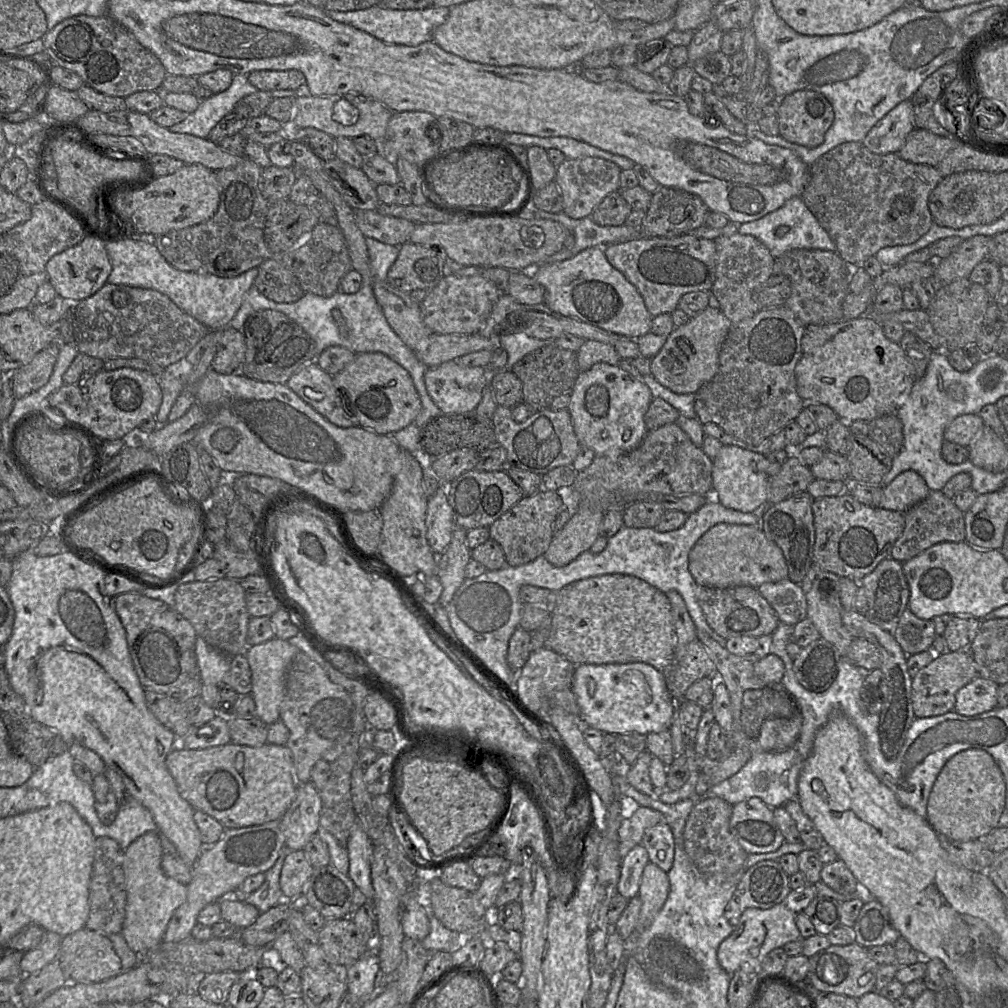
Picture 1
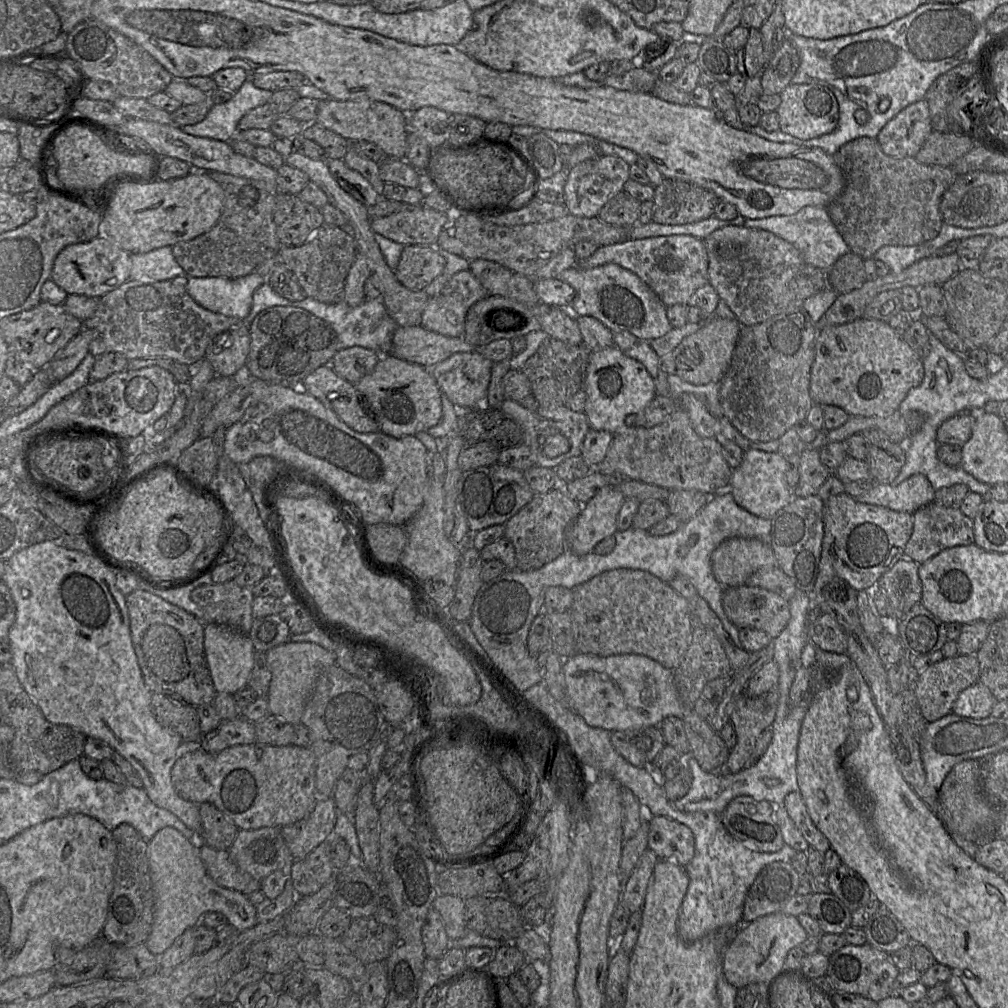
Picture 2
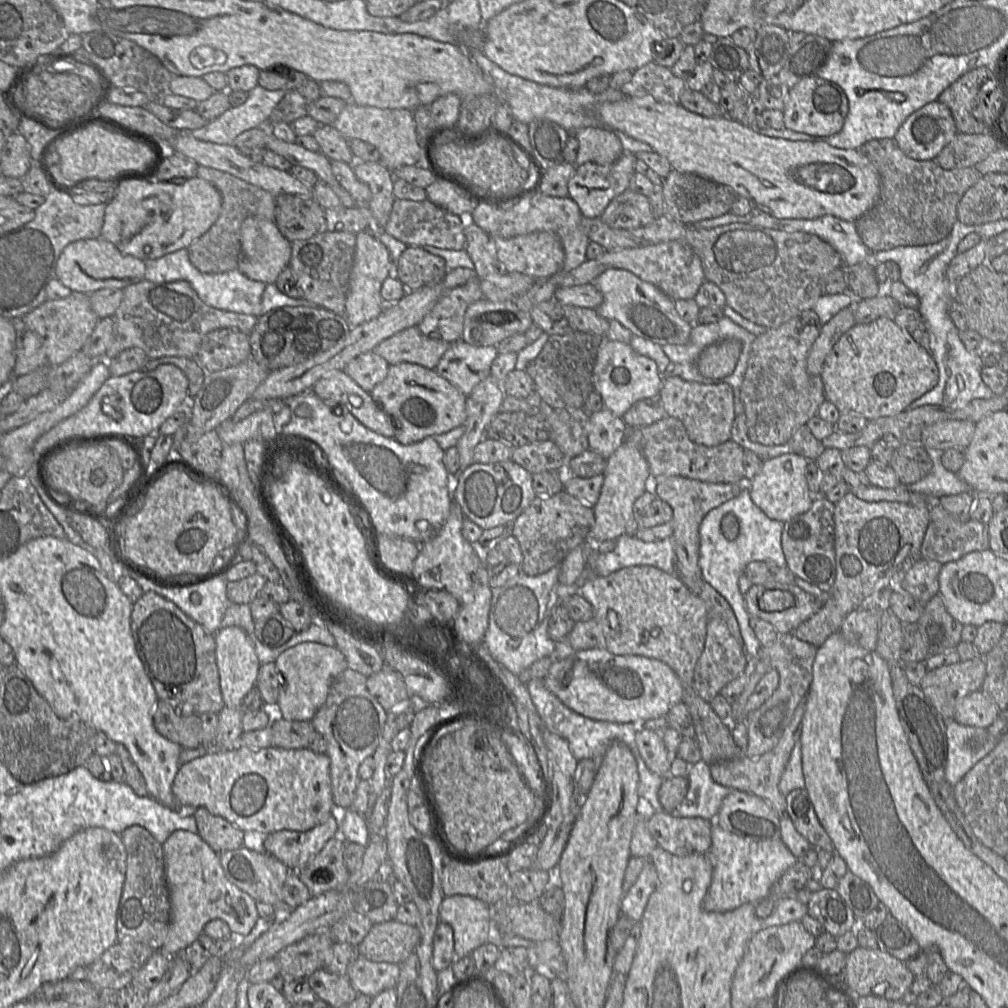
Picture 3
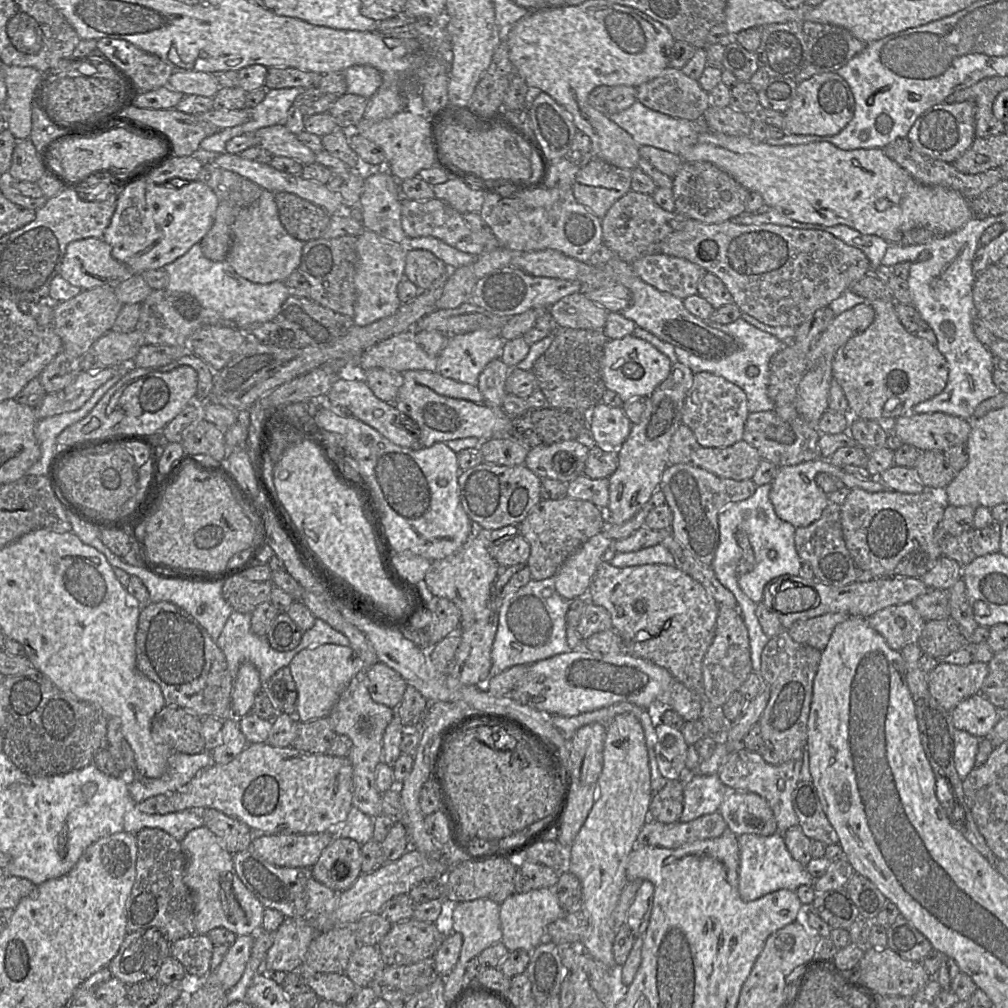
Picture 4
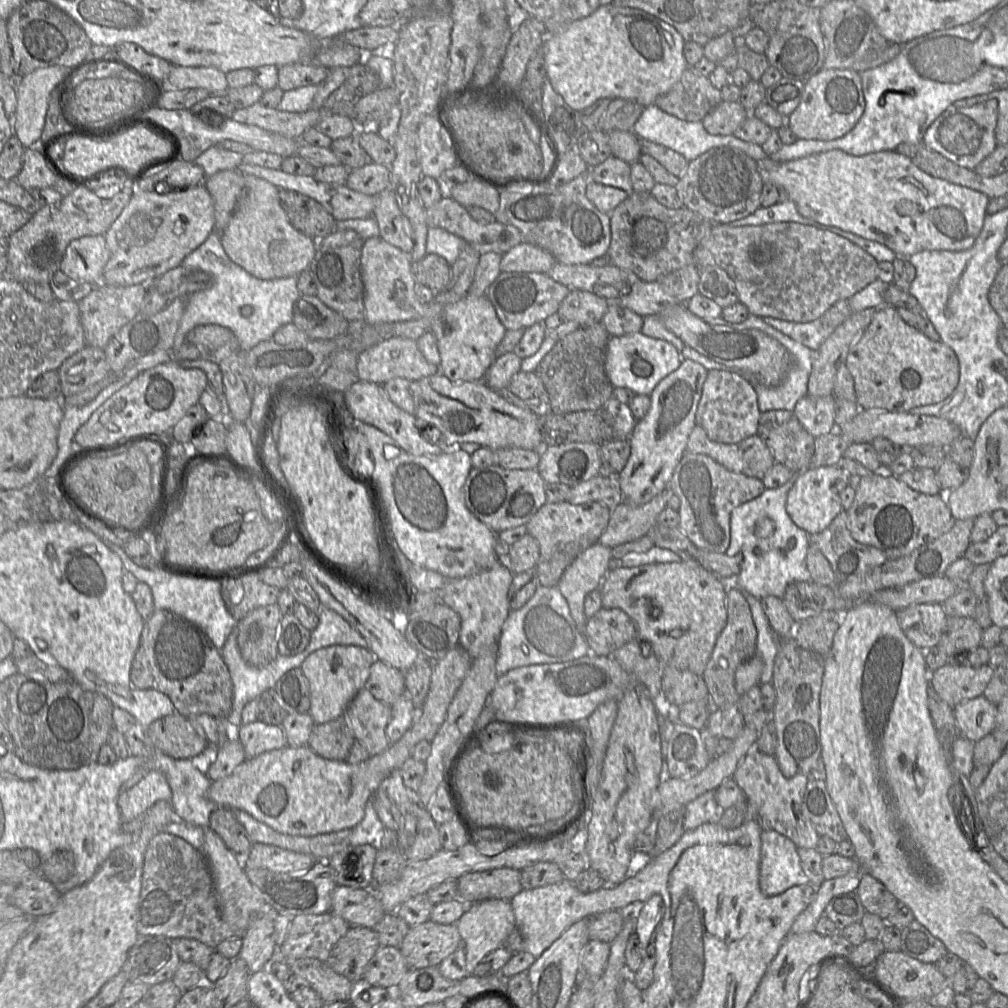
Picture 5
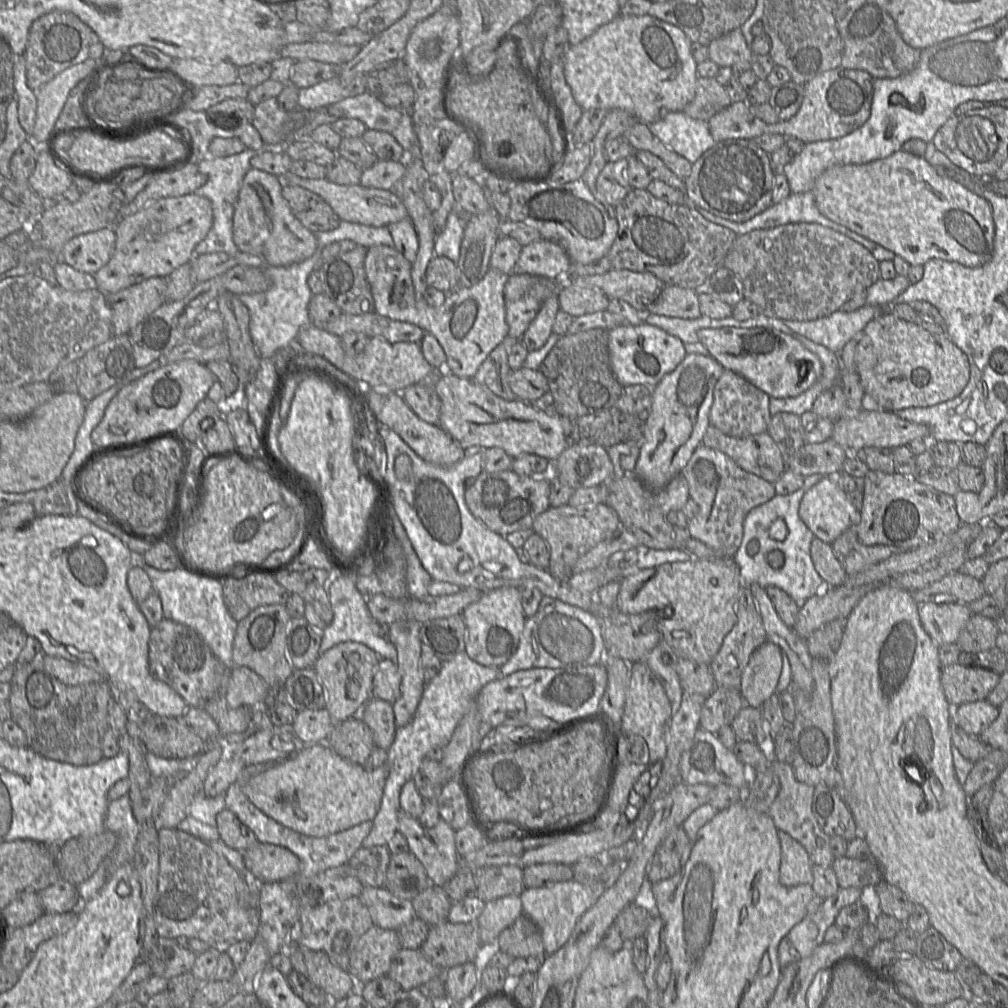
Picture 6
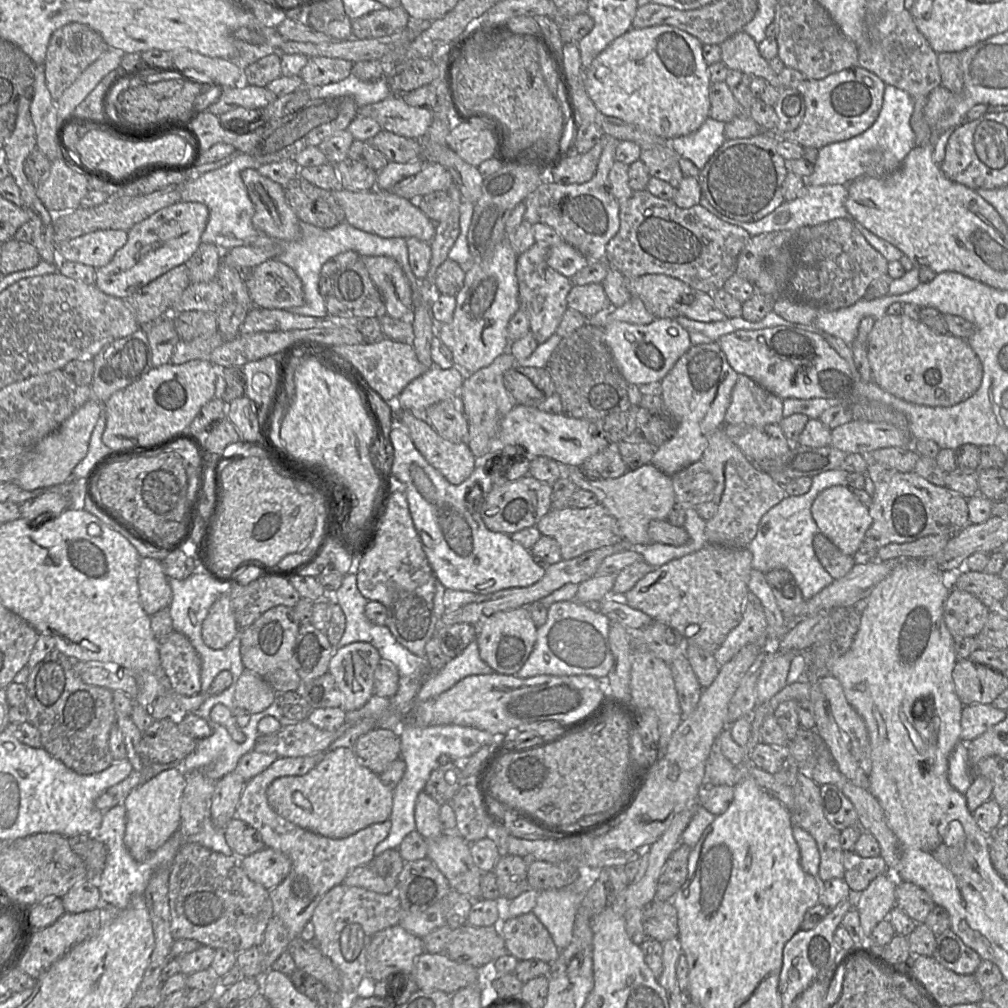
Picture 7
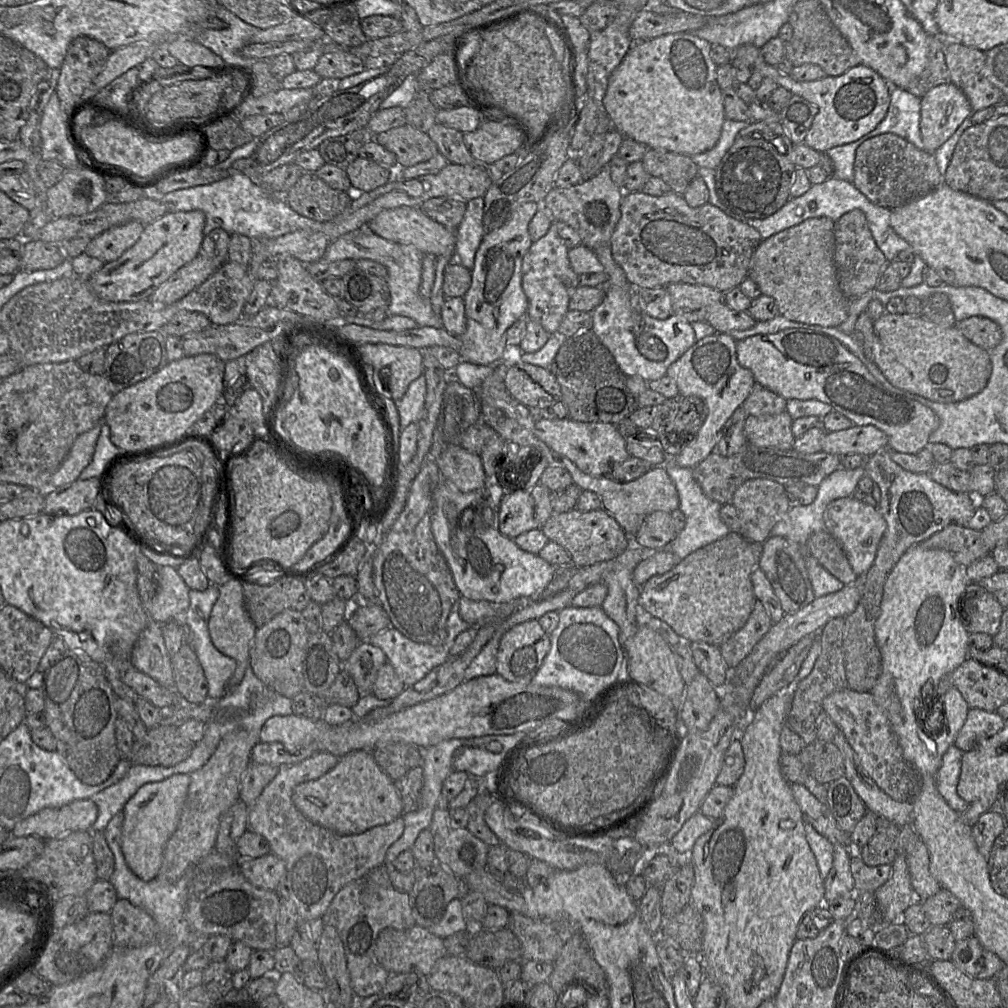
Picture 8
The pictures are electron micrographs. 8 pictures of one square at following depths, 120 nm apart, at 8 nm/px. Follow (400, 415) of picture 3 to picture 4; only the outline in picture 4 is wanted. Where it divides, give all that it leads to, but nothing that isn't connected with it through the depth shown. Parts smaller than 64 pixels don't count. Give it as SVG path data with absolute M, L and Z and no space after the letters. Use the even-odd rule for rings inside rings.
M408 370L402 373L403 384L394 401L395 407L418 426L418 446L475 437L480 441L510 438L512 417L502 407L488 405L476 385L446 378L438 372Z

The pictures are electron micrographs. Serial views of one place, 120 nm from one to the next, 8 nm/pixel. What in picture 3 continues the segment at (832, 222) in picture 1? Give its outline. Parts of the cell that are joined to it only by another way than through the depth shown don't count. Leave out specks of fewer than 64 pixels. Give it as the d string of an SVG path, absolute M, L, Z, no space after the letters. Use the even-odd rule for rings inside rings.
M873 139L860 150L879 173L881 189L877 202L854 221L857 233L863 244L871 252L887 251L903 246L925 246L946 238L958 220L957 206L965 192L982 177L975 167L945 170L934 160L914 160L906 156L894 139Z

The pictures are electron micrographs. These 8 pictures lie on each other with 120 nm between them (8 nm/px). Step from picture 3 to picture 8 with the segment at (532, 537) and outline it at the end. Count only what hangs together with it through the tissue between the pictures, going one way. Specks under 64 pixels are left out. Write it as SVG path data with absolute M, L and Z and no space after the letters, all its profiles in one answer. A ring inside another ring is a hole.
M575 508L564 513L554 513L541 530L549 540L558 543L570 553L575 567L588 567L598 562L614 560L634 545L633 539L603 508L593 511Z

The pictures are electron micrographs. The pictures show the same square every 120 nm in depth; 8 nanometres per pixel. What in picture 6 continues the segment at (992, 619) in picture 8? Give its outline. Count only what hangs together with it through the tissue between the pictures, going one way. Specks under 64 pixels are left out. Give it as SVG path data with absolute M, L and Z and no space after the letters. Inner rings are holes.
M928 602L919 605L918 612L924 630L938 646L955 643L973 615L962 603Z

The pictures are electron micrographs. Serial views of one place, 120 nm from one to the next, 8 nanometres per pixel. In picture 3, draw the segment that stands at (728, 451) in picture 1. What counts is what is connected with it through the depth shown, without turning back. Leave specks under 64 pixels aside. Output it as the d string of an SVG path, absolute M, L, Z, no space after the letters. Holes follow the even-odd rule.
M794 453L763 460L760 472L748 483L750 497L755 505L769 518L782 522L808 511L816 497L809 490L805 477L808 462L807 458Z

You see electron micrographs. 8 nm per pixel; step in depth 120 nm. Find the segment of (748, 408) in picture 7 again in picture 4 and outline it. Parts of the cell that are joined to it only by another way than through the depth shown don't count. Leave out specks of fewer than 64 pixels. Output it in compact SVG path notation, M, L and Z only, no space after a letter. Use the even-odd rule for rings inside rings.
M709 372L694 374L682 409L682 424L691 429L701 446L724 448L742 440L748 415L747 396L739 386Z

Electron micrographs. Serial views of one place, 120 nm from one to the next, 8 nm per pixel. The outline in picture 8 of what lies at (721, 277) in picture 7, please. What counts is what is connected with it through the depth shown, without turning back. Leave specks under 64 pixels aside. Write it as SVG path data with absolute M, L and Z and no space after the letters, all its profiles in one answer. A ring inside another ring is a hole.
M643 192L624 193L621 216L610 240L612 256L631 285L646 289L665 288L671 283L705 285L725 293L748 278L752 256L763 240L760 233L746 223L727 215L720 208L706 203L690 207L675 192L651 196Z

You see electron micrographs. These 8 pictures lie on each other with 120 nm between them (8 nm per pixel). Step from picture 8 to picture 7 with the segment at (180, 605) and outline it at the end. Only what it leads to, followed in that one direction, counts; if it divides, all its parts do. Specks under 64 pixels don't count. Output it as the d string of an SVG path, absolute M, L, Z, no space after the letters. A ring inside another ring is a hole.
M140 558L138 588L141 606L149 616L163 608L169 608L172 591L161 561Z

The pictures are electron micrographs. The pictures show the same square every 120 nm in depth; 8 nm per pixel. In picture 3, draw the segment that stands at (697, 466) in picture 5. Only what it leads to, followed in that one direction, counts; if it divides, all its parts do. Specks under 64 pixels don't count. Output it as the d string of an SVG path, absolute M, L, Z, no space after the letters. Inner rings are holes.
M683 476L651 477L651 491L672 508L670 521L673 528L672 539L675 551L675 570L682 576L701 576L699 567L700 537L699 527L704 516L713 508L736 497L742 490L742 484L709 483Z

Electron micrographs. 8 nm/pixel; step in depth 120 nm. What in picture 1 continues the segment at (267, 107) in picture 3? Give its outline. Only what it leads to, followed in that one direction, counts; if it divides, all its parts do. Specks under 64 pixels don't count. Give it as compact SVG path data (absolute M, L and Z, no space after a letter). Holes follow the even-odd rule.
M235 74L227 90L201 101L193 113L188 114L182 122L169 129L175 133L191 134L208 139L211 130L223 117L234 111L240 99L257 91L259 90L249 82L247 75Z

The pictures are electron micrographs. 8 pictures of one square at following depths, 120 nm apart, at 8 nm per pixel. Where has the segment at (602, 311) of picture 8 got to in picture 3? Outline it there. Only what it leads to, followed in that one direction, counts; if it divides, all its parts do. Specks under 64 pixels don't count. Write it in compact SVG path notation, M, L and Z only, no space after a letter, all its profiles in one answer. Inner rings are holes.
M604 338L604 342L599 348L597 361L594 367L593 386L594 390L601 395L606 409L622 418L635 402L646 398L657 397L662 382L663 376L658 371L657 365L652 359L639 354L629 344Z

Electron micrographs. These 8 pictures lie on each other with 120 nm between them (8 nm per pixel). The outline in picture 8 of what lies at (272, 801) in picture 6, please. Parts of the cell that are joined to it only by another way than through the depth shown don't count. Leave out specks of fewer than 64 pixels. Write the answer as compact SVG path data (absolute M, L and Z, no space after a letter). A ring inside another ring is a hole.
M357 750L340 757L336 766L320 778L297 785L292 799L308 820L341 835L361 834L375 826L389 824L403 814L403 802L394 781L380 768L369 750Z

